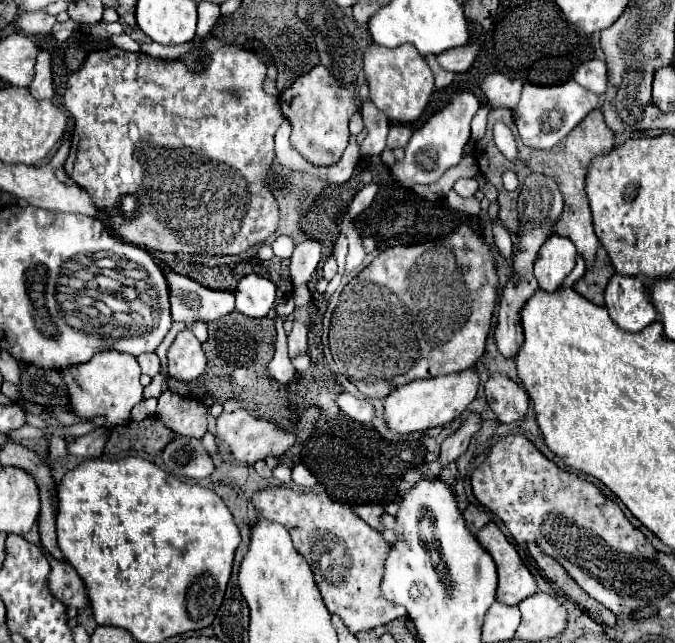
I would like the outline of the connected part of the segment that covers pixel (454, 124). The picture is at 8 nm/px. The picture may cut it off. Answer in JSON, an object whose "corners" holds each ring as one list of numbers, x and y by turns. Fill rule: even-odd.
{"corners":[[458,93,452,103,448,103,440,113,432,115,426,125,416,129,406,145,406,157,392,167,392,179,400,185,408,187,414,183,430,185,436,183,446,169,452,165,458,165,464,153,464,145,470,139,470,121,474,113,478,111,480,101,474,97,474,93]]}

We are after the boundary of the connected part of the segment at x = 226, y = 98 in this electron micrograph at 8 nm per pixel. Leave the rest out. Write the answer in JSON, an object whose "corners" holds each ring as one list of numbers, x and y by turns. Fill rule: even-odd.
{"corners":[[208,41,202,49,202,69,190,71,186,69,184,61,164,61,154,59,142,51,130,53,118,47,110,47,104,51,94,51,88,55,86,63,70,75,68,89,63,94,64,105,74,117,74,133,72,133,72,149,64,163,66,175,88,191,94,205,108,213,112,219,120,217,120,201,124,195,134,195,138,199,138,211,134,217,128,217,128,229,112,229,112,233,126,241,134,243,138,247,150,249,150,251,162,251,162,253,196,253,196,255,208,255,208,257,220,257,220,255,238,255,246,249,264,243,278,227,280,221,280,209,270,193,270,167,274,161,274,133,284,121,284,115,278,107,278,97,272,97,264,91,262,83,266,79,266,65,260,61,255,52,242,49,240,45,224,45,220,41]]}

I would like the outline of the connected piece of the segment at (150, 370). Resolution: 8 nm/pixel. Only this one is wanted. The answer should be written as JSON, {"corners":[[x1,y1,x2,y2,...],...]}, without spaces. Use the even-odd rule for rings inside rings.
{"corners":[[144,353,144,355,138,355,136,357,140,367,142,367,142,373,154,377,158,371,160,371,160,359,156,353]]}

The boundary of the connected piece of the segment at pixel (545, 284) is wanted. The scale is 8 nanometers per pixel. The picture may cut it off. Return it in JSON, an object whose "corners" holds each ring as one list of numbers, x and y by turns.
{"corners":[[550,235,540,247,534,263,534,277,538,281,538,287,546,293,560,289,564,277,574,269,576,257,578,251,570,239]]}

